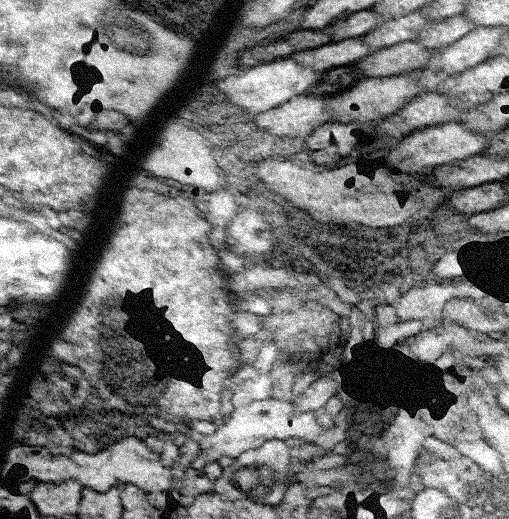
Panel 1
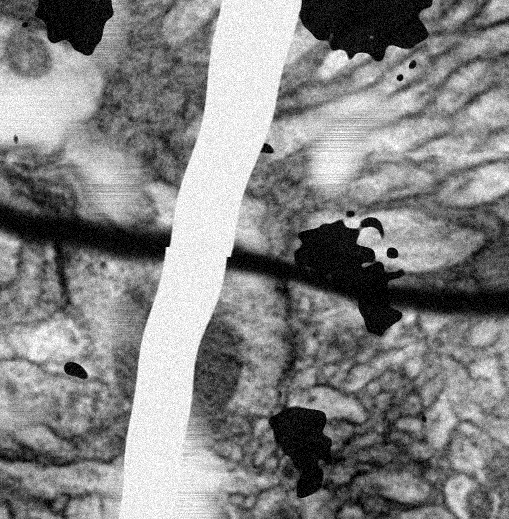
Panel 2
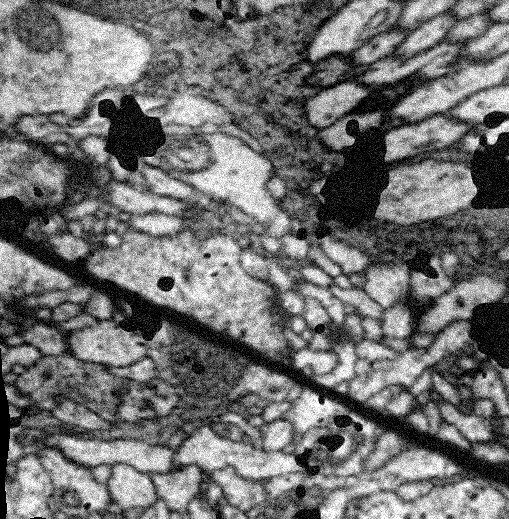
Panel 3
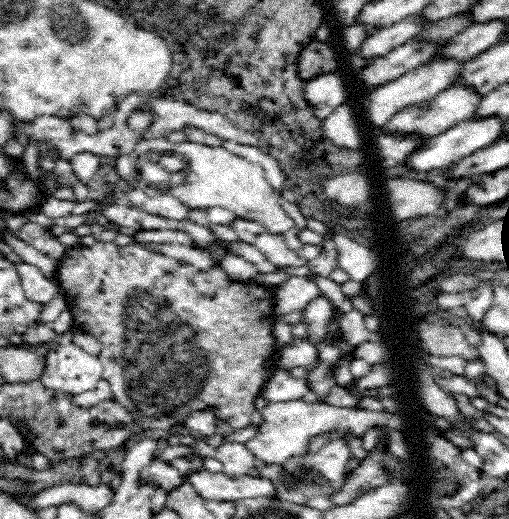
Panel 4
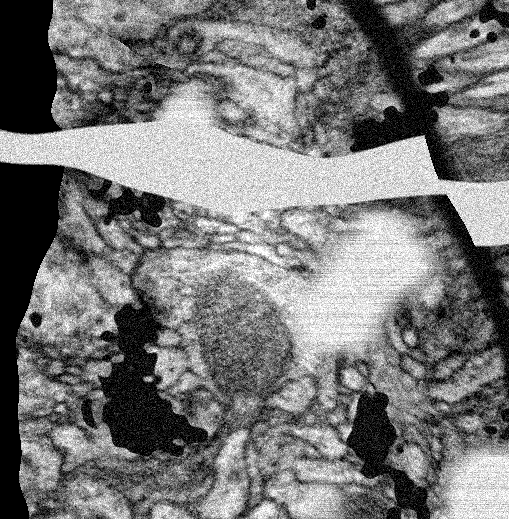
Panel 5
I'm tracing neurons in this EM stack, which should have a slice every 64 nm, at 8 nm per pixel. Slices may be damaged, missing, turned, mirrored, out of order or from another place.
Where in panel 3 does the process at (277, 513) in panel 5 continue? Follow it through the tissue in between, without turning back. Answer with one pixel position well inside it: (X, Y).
(205, 510)

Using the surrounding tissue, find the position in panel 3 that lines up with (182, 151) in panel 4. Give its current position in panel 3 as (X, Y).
(200, 136)

